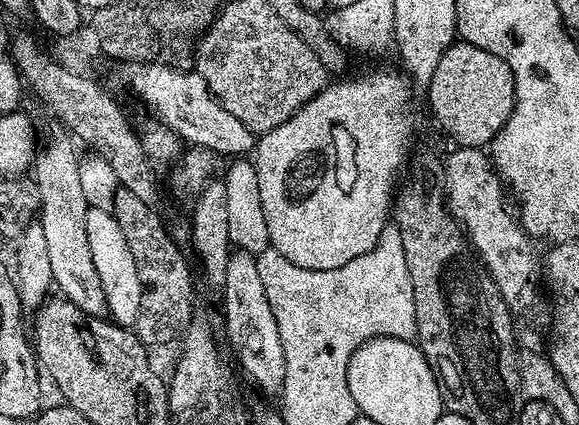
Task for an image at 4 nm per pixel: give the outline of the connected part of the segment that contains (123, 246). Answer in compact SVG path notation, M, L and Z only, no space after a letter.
M87 208L86 234L92 251L92 263L100 275L100 283L104 287L109 316L119 325L133 327L140 311L142 284L140 275L136 271L136 259L132 259L132 251L128 251L124 231L120 231L111 210Z

